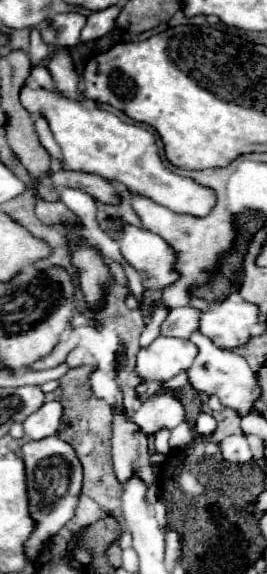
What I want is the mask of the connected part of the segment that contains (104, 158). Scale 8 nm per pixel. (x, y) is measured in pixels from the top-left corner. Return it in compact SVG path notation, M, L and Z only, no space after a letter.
M30 83L22 85L20 89L20 105L32 117L44 117L48 121L48 127L62 149L66 167L74 171L94 173L104 179L116 179L130 191L146 195L176 213L190 213L196 217L204 217L210 213L216 201L214 193L188 177L180 177L168 171L158 155L154 135L150 131L138 125L122 123L116 115L98 107L84 109L82 101L78 99L64 97L56 89L34 87Z

